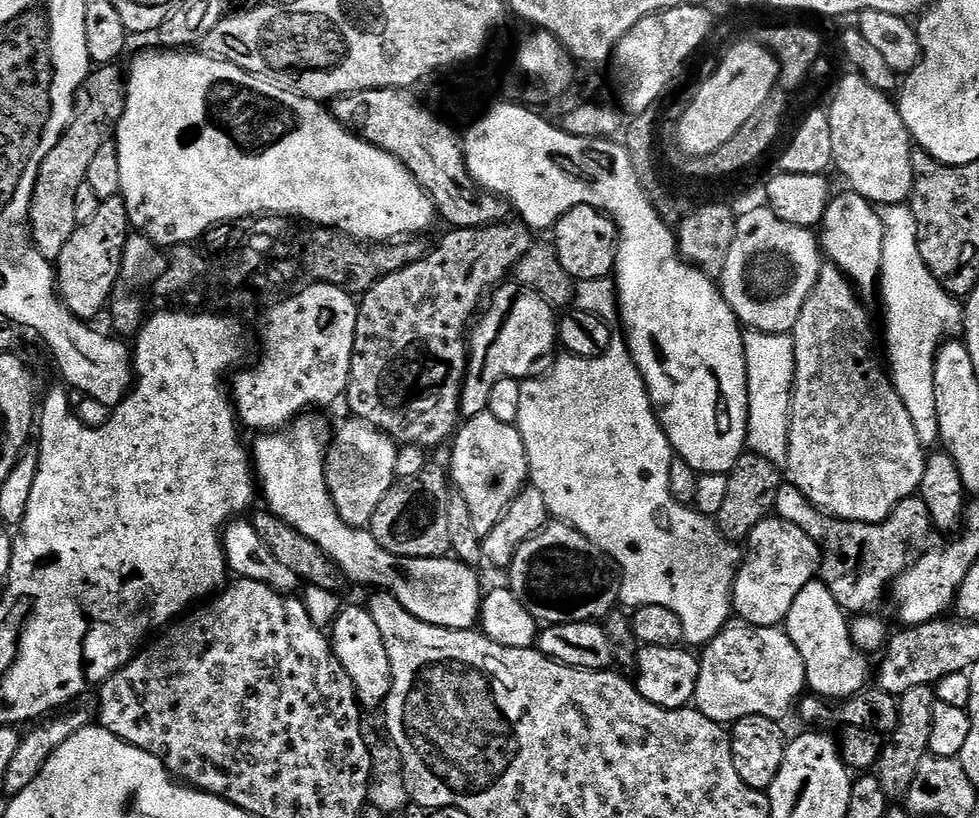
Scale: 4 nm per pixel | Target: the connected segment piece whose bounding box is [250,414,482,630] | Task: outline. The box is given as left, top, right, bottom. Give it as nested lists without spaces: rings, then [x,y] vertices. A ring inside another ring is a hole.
[[[301,414],[287,430],[277,430],[255,437],[250,459],[267,511],[282,518],[310,542],[314,542],[356,584],[373,584],[373,589],[391,592],[396,601],[414,618],[439,628],[477,627],[480,601],[480,580],[476,570],[455,558],[410,558],[390,554],[373,538],[371,531],[351,528],[338,514],[326,486],[324,458],[332,443],[333,429],[320,414]]]

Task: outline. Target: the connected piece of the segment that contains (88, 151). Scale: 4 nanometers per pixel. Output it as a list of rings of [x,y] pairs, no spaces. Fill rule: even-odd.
[[[105,64],[93,67],[76,95],[76,105],[72,111],[70,126],[62,134],[58,146],[46,154],[34,182],[34,194],[28,211],[28,230],[32,245],[42,254],[42,258],[55,261],[62,254],[70,234],[78,227],[74,214],[74,197],[78,186],[84,184],[86,170],[100,147],[106,146],[115,137],[116,128],[124,113],[124,93],[126,80],[117,65]]]

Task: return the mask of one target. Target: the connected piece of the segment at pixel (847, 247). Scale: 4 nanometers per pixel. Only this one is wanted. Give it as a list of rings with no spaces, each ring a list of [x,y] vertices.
[[[844,190],[841,196],[840,193],[833,195],[828,202],[824,223],[818,228],[818,243],[823,255],[835,264],[861,293],[877,291],[883,237],[879,211],[869,200],[851,190]]]

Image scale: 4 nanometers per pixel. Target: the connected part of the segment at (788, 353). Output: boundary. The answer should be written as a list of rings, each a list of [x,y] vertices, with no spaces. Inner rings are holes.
[[[745,331],[744,353],[748,375],[748,443],[751,451],[778,466],[788,463],[788,431],[790,430],[790,406],[792,405],[792,383],[794,382],[794,342],[791,335],[779,332]]]

